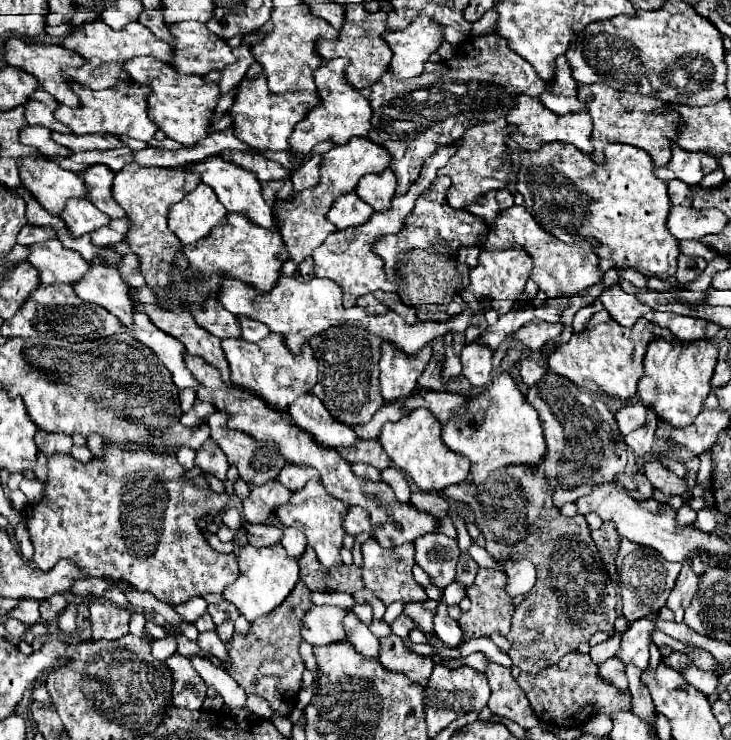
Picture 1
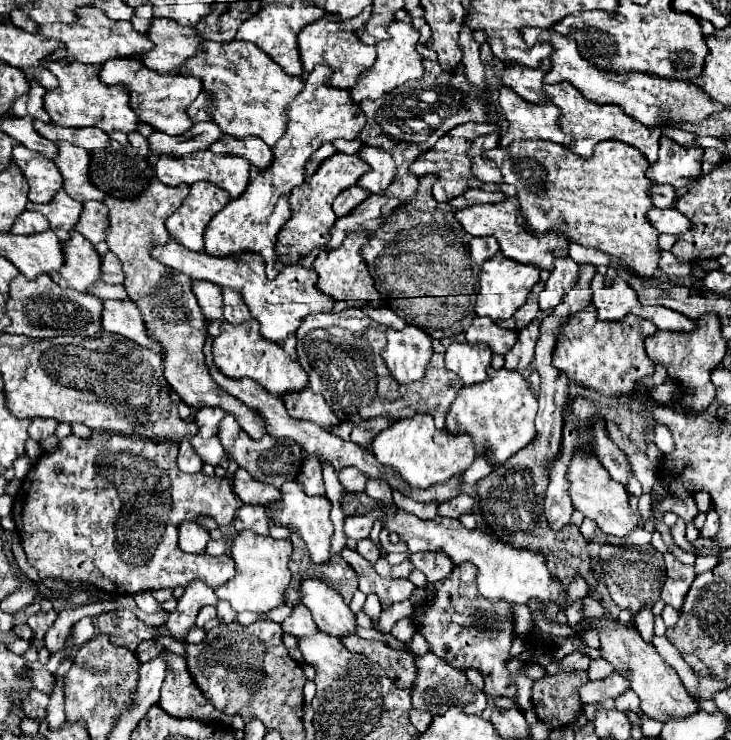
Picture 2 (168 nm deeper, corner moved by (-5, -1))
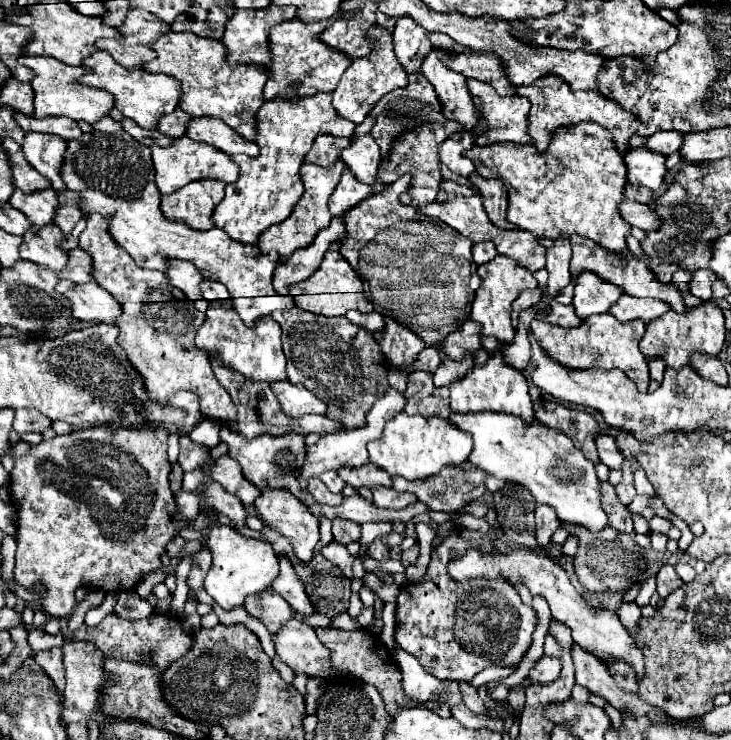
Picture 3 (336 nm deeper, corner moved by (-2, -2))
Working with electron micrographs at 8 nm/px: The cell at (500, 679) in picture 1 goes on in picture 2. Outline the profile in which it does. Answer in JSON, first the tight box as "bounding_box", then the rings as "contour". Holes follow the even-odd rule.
{"bounding_box":[412,565,516,701],"contour":[[[460,565],[452,569],[452,573],[446,579],[442,579],[442,583],[436,583],[434,589],[436,597],[420,607],[416,605],[412,615],[418,633],[422,633],[422,637],[430,647],[430,653],[438,655],[440,659],[444,659],[446,663],[450,663],[460,671],[462,669],[480,671],[486,681],[484,691],[490,697],[508,697],[516,701],[516,687],[512,685],[510,673],[506,669],[506,659],[512,647],[512,633],[514,633],[514,615],[510,603],[506,601],[490,603],[488,599],[478,595],[476,573],[472,571],[472,565]],[[488,615],[492,615],[492,623]]]}

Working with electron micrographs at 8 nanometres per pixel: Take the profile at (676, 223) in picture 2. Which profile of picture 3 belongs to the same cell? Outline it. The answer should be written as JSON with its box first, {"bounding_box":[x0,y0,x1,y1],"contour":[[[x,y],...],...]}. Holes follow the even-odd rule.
{"bounding_box":[621,200,663,232],"contour":[[[625,200],[621,204],[621,214],[631,226],[637,226],[637,228],[641,228],[645,232],[659,230],[661,224],[663,224],[663,220],[657,216],[657,212],[653,208],[649,208],[647,204],[633,202],[633,200]]]}

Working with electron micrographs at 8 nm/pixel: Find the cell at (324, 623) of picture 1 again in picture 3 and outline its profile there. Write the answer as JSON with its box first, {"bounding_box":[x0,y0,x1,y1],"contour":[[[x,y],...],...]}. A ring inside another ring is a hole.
{"bounding_box":[261,592,293,632],"contour":[[[263,592],[261,594],[261,606],[263,606],[263,624],[269,632],[279,632],[287,620],[293,618],[293,608],[275,592]]]}

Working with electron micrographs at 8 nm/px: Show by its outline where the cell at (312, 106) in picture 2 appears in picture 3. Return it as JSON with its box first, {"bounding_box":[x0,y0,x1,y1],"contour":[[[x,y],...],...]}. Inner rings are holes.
{"bounding_box":[213,94,357,244],"contour":[[[313,94],[313,96],[275,96],[273,100],[267,100],[263,104],[263,108],[259,108],[259,148],[261,154],[257,158],[249,158],[249,156],[233,156],[233,160],[239,164],[241,168],[241,176],[235,184],[227,184],[225,188],[225,198],[217,204],[215,212],[213,212],[213,222],[217,228],[223,228],[233,240],[239,242],[253,242],[257,244],[259,236],[271,228],[277,222],[283,222],[289,218],[289,214],[293,212],[293,206],[297,204],[299,196],[303,194],[303,182],[301,182],[301,174],[299,174],[299,166],[303,164],[305,154],[311,150],[311,144],[315,142],[315,138],[319,134],[331,134],[331,136],[351,136],[357,124],[345,120],[343,116],[339,116],[339,112],[333,108],[331,104],[331,94]]]}

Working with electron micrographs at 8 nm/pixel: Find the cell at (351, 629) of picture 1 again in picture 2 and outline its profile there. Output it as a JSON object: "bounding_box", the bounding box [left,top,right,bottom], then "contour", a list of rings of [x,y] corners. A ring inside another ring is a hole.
{"bounding_box":[300,579,356,637],"contour":[[[318,579],[300,581],[300,603],[308,607],[320,631],[340,637],[356,631],[356,617],[344,599]]]}

